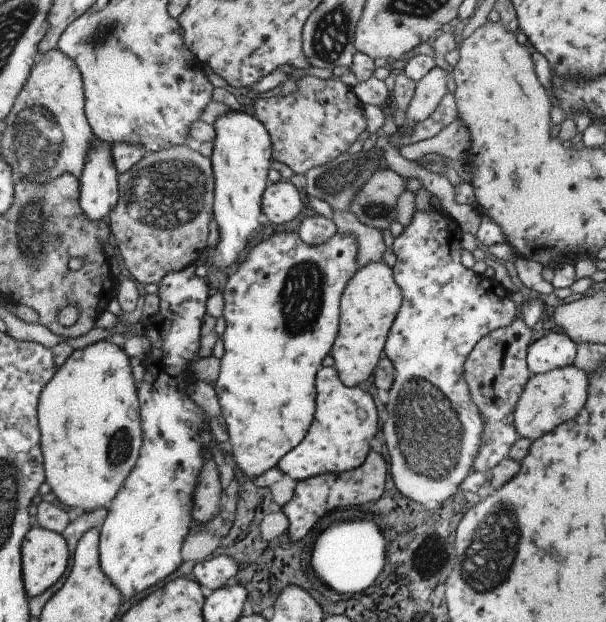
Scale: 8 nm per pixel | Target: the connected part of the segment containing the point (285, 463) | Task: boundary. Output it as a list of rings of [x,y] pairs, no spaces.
[[[321,367],[319,371],[316,372],[315,378],[316,378],[316,400],[315,400],[316,406],[311,426],[308,428],[306,436],[302,438],[302,441],[299,444],[296,444],[296,446],[294,446],[294,448],[292,448],[292,450],[290,450],[281,460],[278,460],[278,464],[276,464],[277,469],[280,470],[282,474],[284,474],[285,476],[290,476],[292,480],[296,480],[297,482],[307,480],[312,476],[317,476],[320,474],[350,472],[354,470],[354,468],[360,467],[360,464],[362,464],[362,462],[364,462],[364,460],[367,458],[367,454],[370,450],[368,442],[370,439],[374,437],[378,428],[377,412],[374,406],[374,402],[372,400],[372,396],[370,396],[370,394],[367,394],[366,392],[364,392],[364,390],[361,390],[360,388],[357,387],[344,386],[344,384],[340,382],[340,378],[338,378],[338,372],[336,372],[336,370],[333,367]]]

